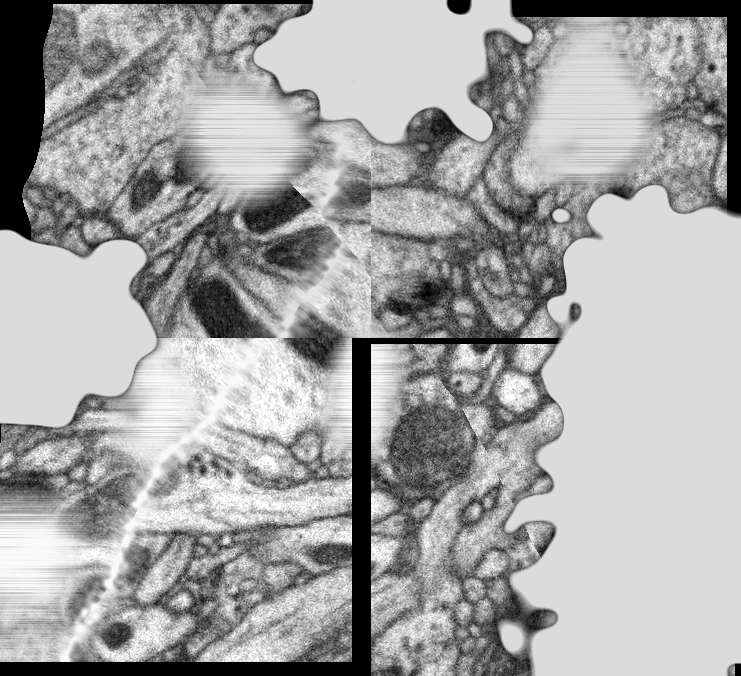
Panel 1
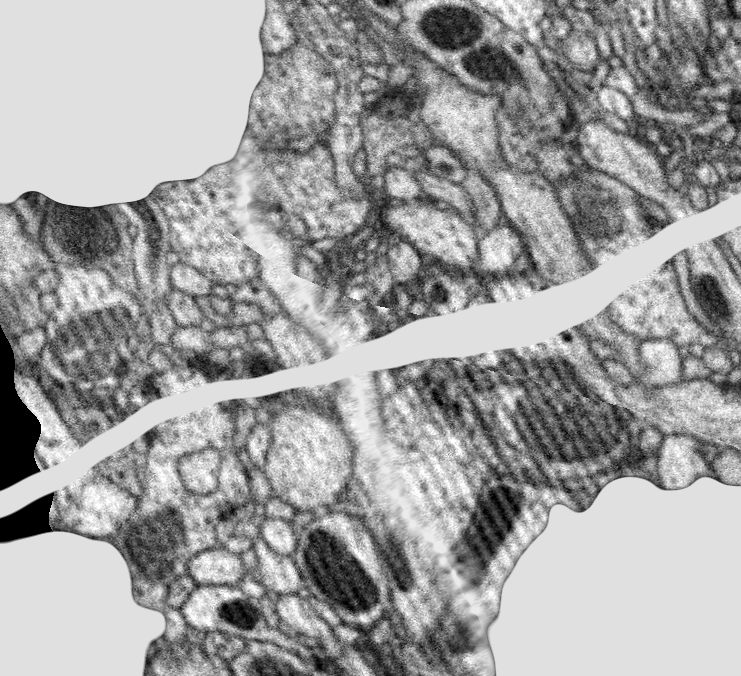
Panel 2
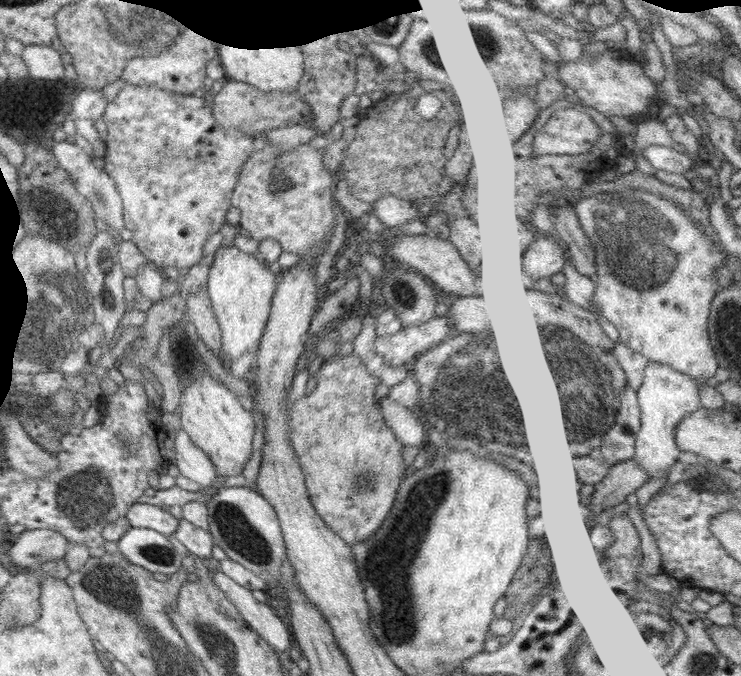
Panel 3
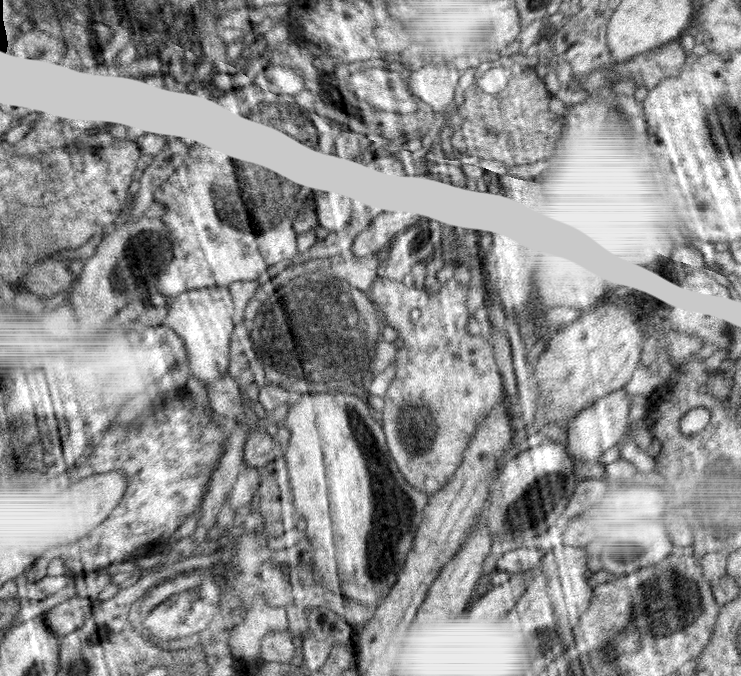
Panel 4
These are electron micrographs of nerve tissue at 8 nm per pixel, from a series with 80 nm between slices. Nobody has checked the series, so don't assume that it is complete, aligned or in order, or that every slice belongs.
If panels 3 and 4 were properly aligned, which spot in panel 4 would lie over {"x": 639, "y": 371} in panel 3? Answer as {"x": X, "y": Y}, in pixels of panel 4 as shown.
{"x": 237, "y": 296}

